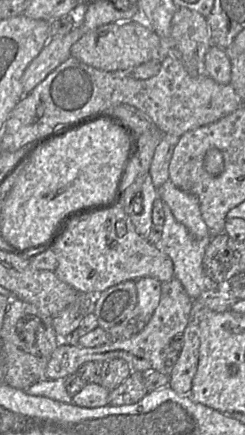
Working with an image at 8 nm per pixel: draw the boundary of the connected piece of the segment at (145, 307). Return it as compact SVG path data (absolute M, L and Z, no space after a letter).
M152 277L136 280L138 304L136 308L135 324L138 331L150 321L160 303L162 283Z

